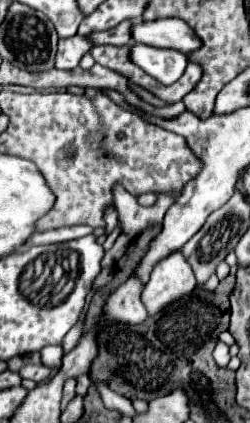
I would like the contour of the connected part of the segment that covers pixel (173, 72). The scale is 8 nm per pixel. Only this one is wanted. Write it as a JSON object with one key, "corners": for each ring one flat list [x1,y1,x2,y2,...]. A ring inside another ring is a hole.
{"corners":[[137,43,133,45,133,63,137,63,147,75,155,77,159,83,169,85,183,75,189,59,185,53,175,49,157,49]]}

